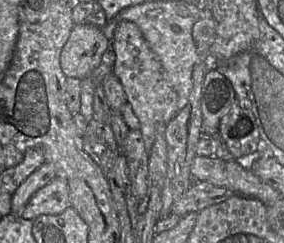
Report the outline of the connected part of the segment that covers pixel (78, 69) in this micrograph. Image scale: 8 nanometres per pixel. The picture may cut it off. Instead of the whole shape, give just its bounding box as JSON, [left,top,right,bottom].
[60,24,109,79]

